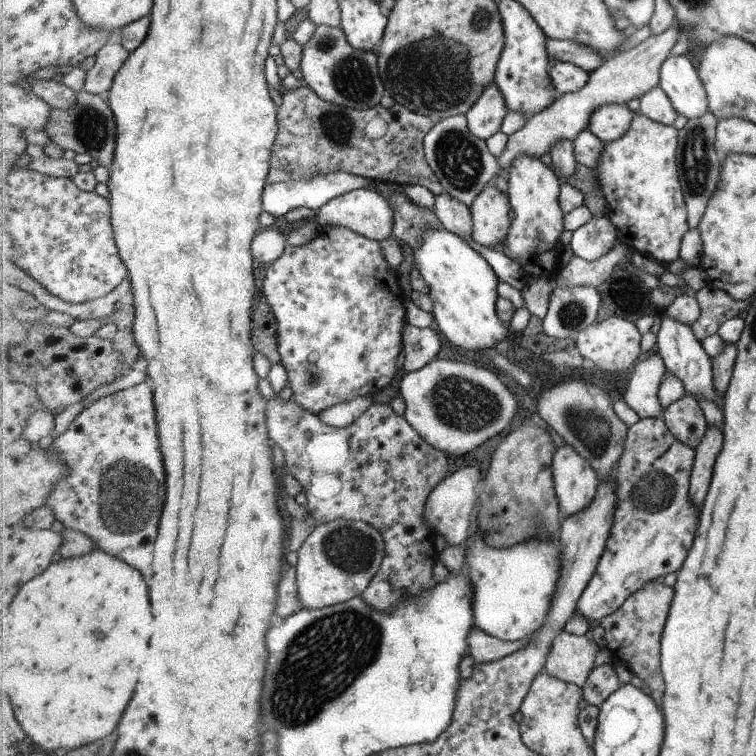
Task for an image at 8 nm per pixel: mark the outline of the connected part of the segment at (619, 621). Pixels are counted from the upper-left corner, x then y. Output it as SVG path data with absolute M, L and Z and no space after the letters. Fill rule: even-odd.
M658 580L646 582L638 592L627 598L620 608L597 622L604 628L606 646L612 652L615 661L625 665L650 686L651 694L659 708L665 688L661 670L661 636L672 596L674 592L670 586L664 586Z

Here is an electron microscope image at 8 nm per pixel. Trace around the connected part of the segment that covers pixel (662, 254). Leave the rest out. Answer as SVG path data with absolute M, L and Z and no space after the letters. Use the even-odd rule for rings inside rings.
M638 114L631 123L629 132L622 136L622 139L605 144L599 166L594 170L607 200L605 216L615 227L618 242L626 244L634 252L651 257L661 266L670 265L681 258L682 242L686 232L690 230L683 191L678 181L678 136L679 131L673 126L649 120L648 117Z

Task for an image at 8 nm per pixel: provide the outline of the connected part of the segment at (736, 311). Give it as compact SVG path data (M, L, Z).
M709 286L698 290L696 297L701 314L691 325L694 337L702 342L707 336L718 331L718 328L729 319L740 316L741 311L752 302L754 296L744 301L736 301L722 290Z

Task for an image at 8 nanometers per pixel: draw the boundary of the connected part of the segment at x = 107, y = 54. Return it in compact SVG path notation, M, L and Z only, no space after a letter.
M121 41L109 43L105 48L102 48L102 51L97 55L95 66L87 74L82 91L108 96L114 89L118 74L129 62L130 56L131 53Z

